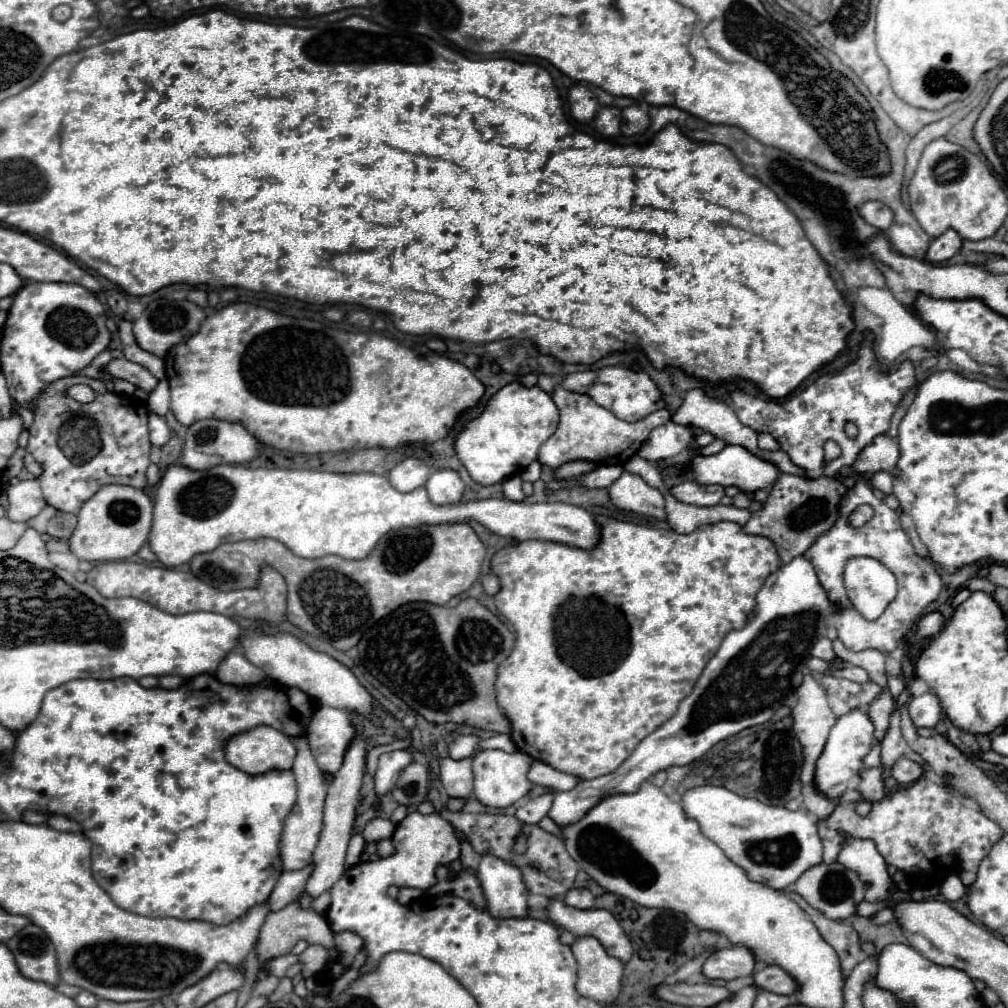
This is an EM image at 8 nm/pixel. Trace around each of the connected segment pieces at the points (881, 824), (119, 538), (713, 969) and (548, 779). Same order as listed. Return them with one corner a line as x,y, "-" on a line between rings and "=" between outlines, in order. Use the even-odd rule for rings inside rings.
922,777
910,787
896,789
882,801
872,803
868,817
858,817
854,813
854,805
862,801
862,795
858,791
846,791
838,799
836,811
826,821
818,823
818,833
824,843
824,861
834,863
842,847
842,839
852,835
872,839
886,863
906,871
915,886
937,885
951,873
958,873
964,885
970,885
976,879
980,861
988,855
1004,831
990,821
972,799
964,799
964,795
956,795
950,787
=
102,485
80,509
78,525
70,537
70,549
84,561
120,561
136,555
152,527
154,503
142,489
130,485
=
732,945
728,949
720,949
714,951
704,967
702,973
708,979
738,979
738,977
746,977
754,973
754,965
756,965
756,957
748,947
740,947
740,945
=
534,761
530,765
530,771
528,771
528,781
532,785
542,785
542,787
552,787
554,791
570,791
576,787
576,783
580,781
578,777
574,775
568,775
568,773
562,773
554,767
550,767
548,763
542,763
542,761

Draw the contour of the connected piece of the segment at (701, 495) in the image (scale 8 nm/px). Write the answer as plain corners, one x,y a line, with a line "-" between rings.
686,479
674,487
670,487
670,493
682,501
682,503
690,503
690,505
718,505
722,495
724,495
724,487
720,485
698,485
692,479

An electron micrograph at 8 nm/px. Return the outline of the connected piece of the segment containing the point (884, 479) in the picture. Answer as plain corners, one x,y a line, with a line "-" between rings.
878,471
870,477
870,485
880,489
882,493
892,493
893,492
893,479
890,473
886,471

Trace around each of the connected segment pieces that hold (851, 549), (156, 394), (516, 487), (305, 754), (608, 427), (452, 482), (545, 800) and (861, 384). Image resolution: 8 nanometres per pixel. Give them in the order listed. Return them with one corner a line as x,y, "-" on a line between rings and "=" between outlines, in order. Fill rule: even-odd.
858,479
856,485
852,489
848,489
848,493
844,495
842,505
840,505
840,519
834,523
834,527
830,531
826,531
822,537
818,537
814,541
814,545
804,553
804,557
812,561
822,587
828,591
830,601
836,601
842,607
842,611
838,615
834,615
834,627
838,631
838,639
850,651
864,651
864,649
878,649
882,653
894,651
898,641
902,637
906,637
910,627
920,619
920,613
924,611
924,607
930,605
932,601
936,601
936,597
942,589
942,581
940,581
936,565
930,559
916,555
908,535
900,527
900,519
898,519
896,511
892,511
888,505
884,505
884,501
880,501
862,479
-
864,503
874,509
874,517
862,527
848,525
848,515
858,505
864,505
-
852,557
878,559
882,565
886,565
894,573
894,577
898,581
896,599
888,605
884,615
876,621
862,619
862,615
850,605
850,601
846,597
842,573
844,573
846,561
=
160,381
158,387
150,393
148,409
150,413
160,415
160,417
166,417
166,413
170,411
170,387
166,381
=
512,475
512,477
506,477
504,481
502,481
502,487
504,487
504,495
508,497
508,499
514,499
514,501
524,501
526,499
526,495
522,493
522,479
518,477
518,475
=
296,737
296,739
292,739
292,743
298,749
298,755
296,755
296,761
292,767
292,773
298,783
298,801
296,801
294,809
290,811
290,815
286,817
284,831
282,831
280,843
278,843
282,867
286,871
298,871
298,869
310,865
312,853
318,845
320,831
322,831
322,807
324,807
324,799
326,799
326,789
328,789
328,783
322,779
322,773
308,749
306,737
=
556,385
552,399
560,411
560,423
556,433
546,439
538,451
538,461
542,465
548,465
550,469
558,469
564,463
570,461
590,461
590,463
626,463
632,455
638,453
640,445
648,439
650,431
666,421
670,421
670,413
666,409
654,411
650,413
646,419
636,421
636,423
628,423
618,419
612,411
596,405
588,395
580,395
580,393
572,393
562,389
560,385
=
440,469
440,471
434,471
426,481
426,491
434,505
460,503
464,493
464,483
456,471
=
552,791
540,795
540,797
528,799
522,807
518,807
516,819
520,823
538,823
542,817
548,815
548,811
552,807
552,801
554,801
554,793
=
868,335
856,363
844,367
840,373
816,379
816,383
806,387
804,393
790,397
788,401
772,401
734,391
732,405
744,425
752,427
754,431
770,433
790,455
790,459
806,469
808,477
822,477
836,475
842,467
850,465
858,457
862,447
866,447
874,437
888,431
892,413
910,387
914,387
912,363
904,361
894,373
880,371
880,365
872,353
872,335
-
848,421
854,421
858,425
860,433
854,439
846,437
844,433
844,425
-
828,439
834,439
842,447
842,455
830,463
824,461
824,443

